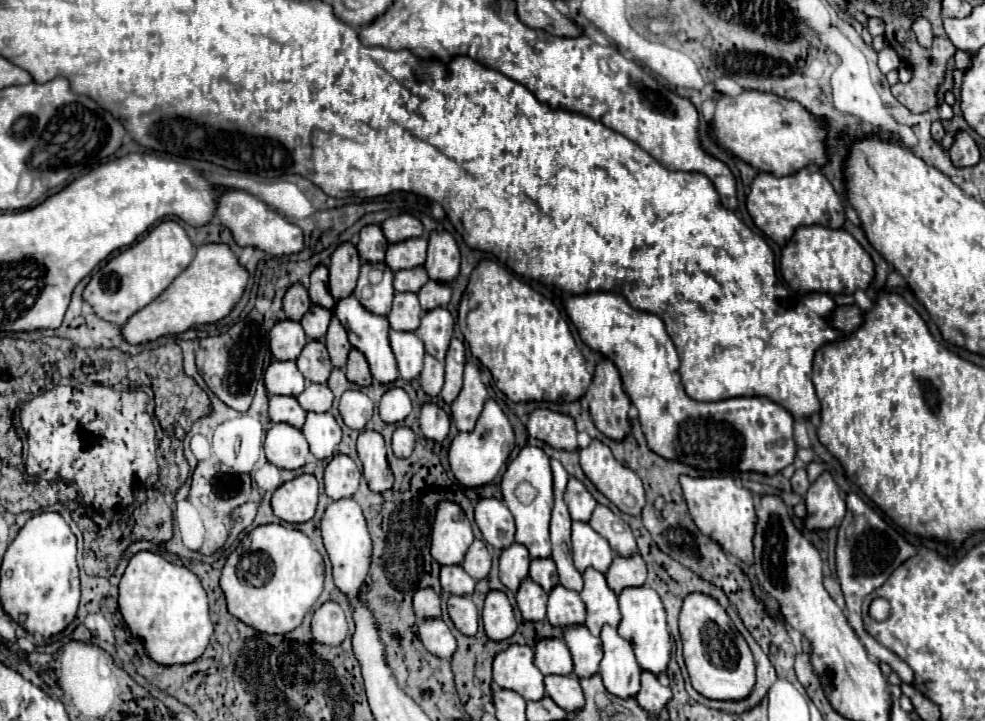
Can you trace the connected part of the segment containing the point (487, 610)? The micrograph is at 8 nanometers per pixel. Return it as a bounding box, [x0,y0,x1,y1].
[482,590,516,640]

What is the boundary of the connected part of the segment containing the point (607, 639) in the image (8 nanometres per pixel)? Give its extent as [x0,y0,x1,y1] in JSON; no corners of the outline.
[600,626,640,696]

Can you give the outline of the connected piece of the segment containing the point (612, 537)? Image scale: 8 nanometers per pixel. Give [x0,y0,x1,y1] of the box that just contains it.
[590,504,638,556]

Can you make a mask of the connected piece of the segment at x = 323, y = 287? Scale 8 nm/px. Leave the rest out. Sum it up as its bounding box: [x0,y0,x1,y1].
[308,264,336,310]

